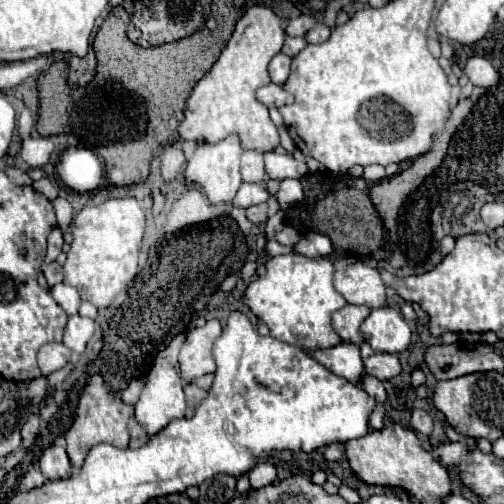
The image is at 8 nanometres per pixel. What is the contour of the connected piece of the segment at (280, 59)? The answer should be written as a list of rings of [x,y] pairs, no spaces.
[[[285,54],[273,56],[273,60],[269,62],[269,76],[271,76],[273,84],[283,84],[287,80],[289,64],[291,64],[289,56],[285,56]]]

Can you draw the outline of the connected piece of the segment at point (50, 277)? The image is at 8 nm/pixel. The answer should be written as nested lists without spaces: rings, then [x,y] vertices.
[[[51,262],[51,264],[43,266],[43,274],[45,274],[49,286],[55,286],[55,284],[59,284],[63,280],[63,268],[57,262]]]

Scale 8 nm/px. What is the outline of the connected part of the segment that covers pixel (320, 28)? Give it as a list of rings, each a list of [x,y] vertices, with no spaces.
[[[315,24],[307,34],[305,34],[305,40],[311,42],[311,44],[317,44],[317,42],[325,42],[329,38],[331,30],[325,26],[325,24]]]

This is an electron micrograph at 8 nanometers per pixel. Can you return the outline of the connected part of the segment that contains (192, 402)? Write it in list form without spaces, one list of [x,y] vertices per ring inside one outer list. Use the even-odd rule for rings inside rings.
[[[187,384],[185,386],[185,396],[187,396],[187,414],[193,414],[195,408],[203,402],[203,398],[207,396],[205,390],[201,390],[199,386],[195,384]]]

